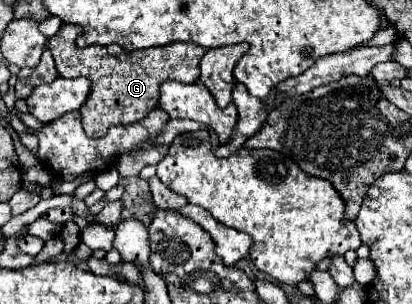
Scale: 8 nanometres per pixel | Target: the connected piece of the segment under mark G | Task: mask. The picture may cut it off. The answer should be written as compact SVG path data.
M61 25L61 29L49 39L47 47L55 59L57 73L61 77L87 77L91 81L91 93L87 101L81 105L81 123L89 137L103 137L109 127L113 125L129 125L141 121L151 109L157 107L159 101L159 85L163 81L179 81L179 83L197 83L199 81L199 61L205 55L205 49L185 41L185 43L169 43L157 49L145 49L145 51L121 51L119 55L111 55L107 47L101 45L89 45L79 49L75 45L75 39L81 35L79 25Z

